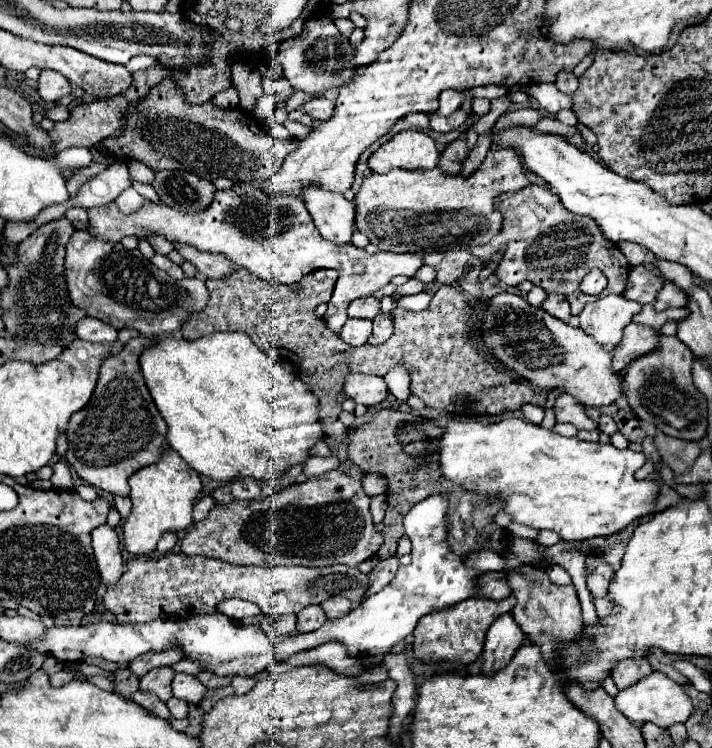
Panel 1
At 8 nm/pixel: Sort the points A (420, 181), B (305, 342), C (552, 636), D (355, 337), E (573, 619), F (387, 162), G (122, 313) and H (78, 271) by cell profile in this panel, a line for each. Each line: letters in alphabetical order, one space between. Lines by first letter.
A
B
C E
D
F
G H

